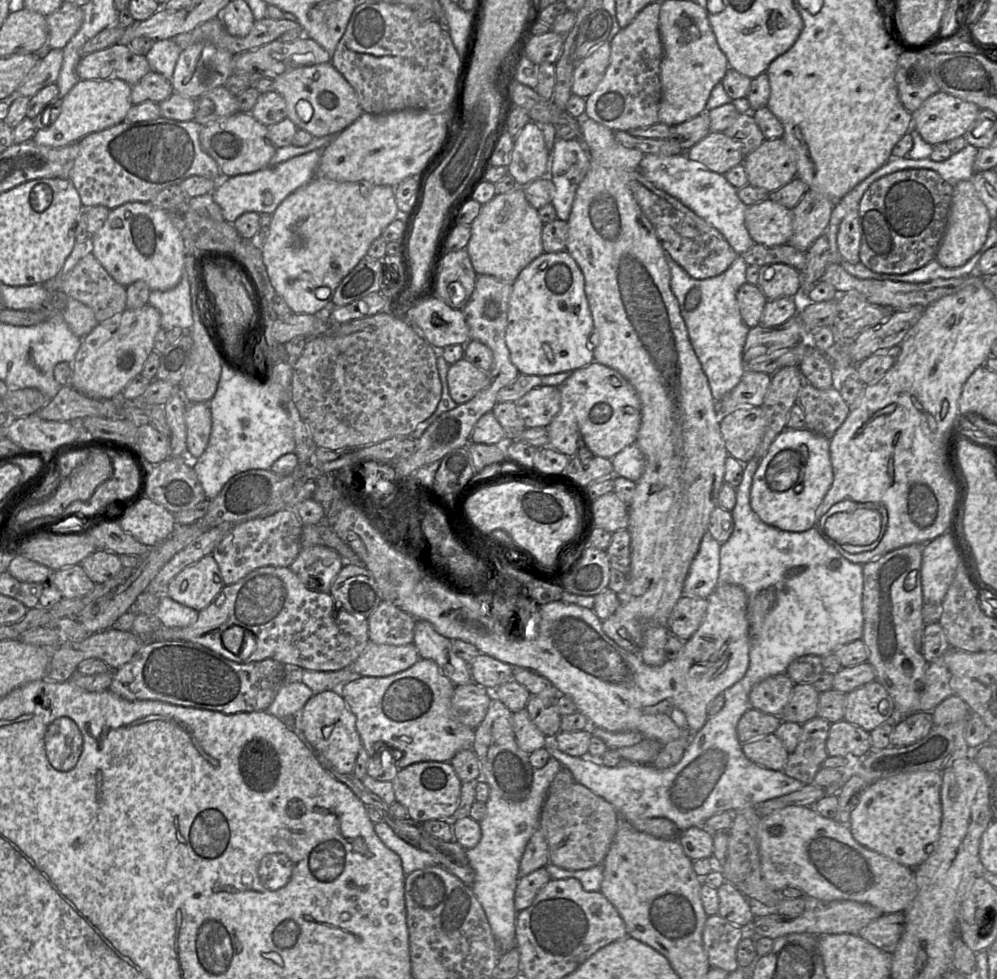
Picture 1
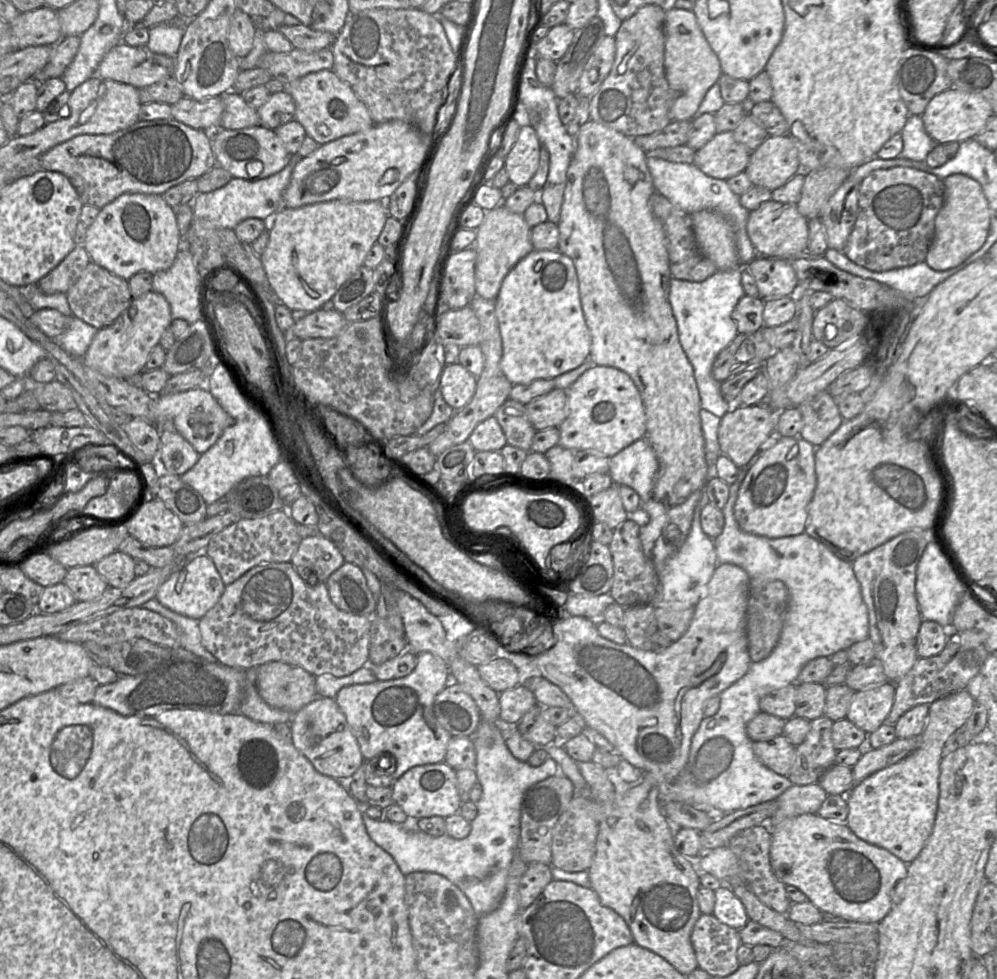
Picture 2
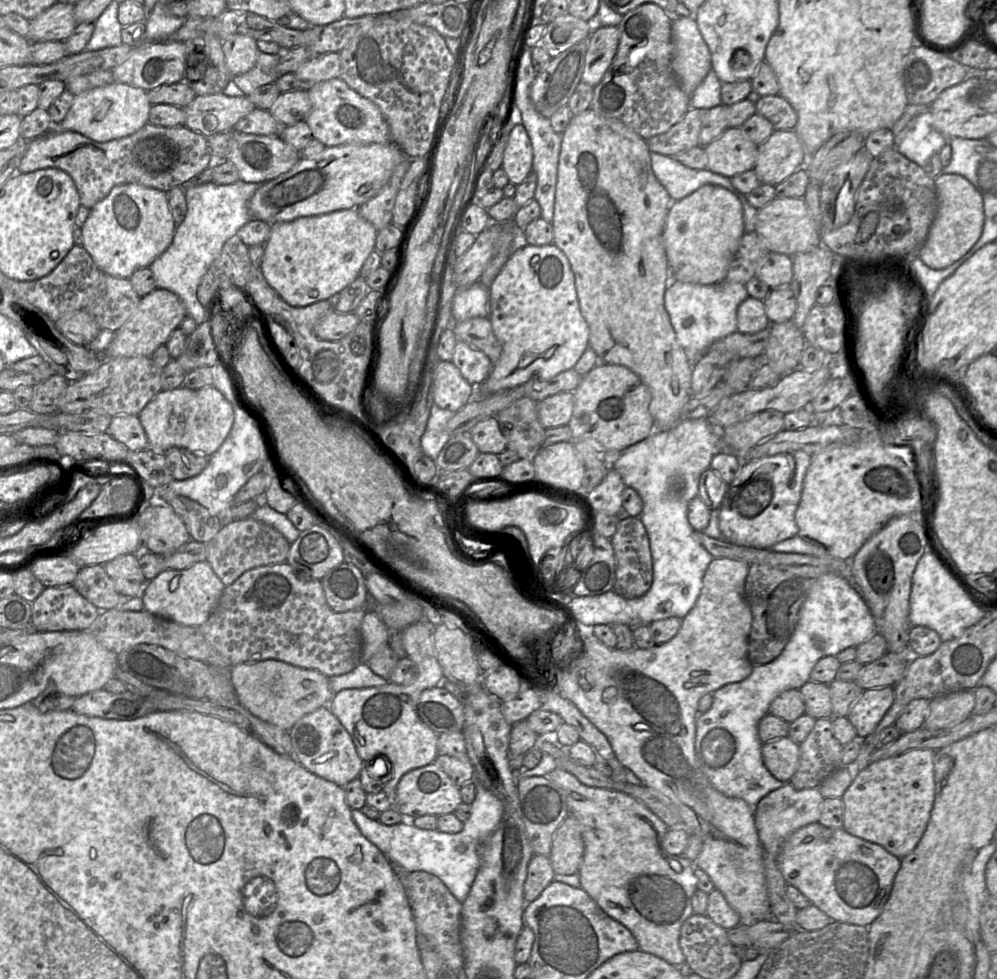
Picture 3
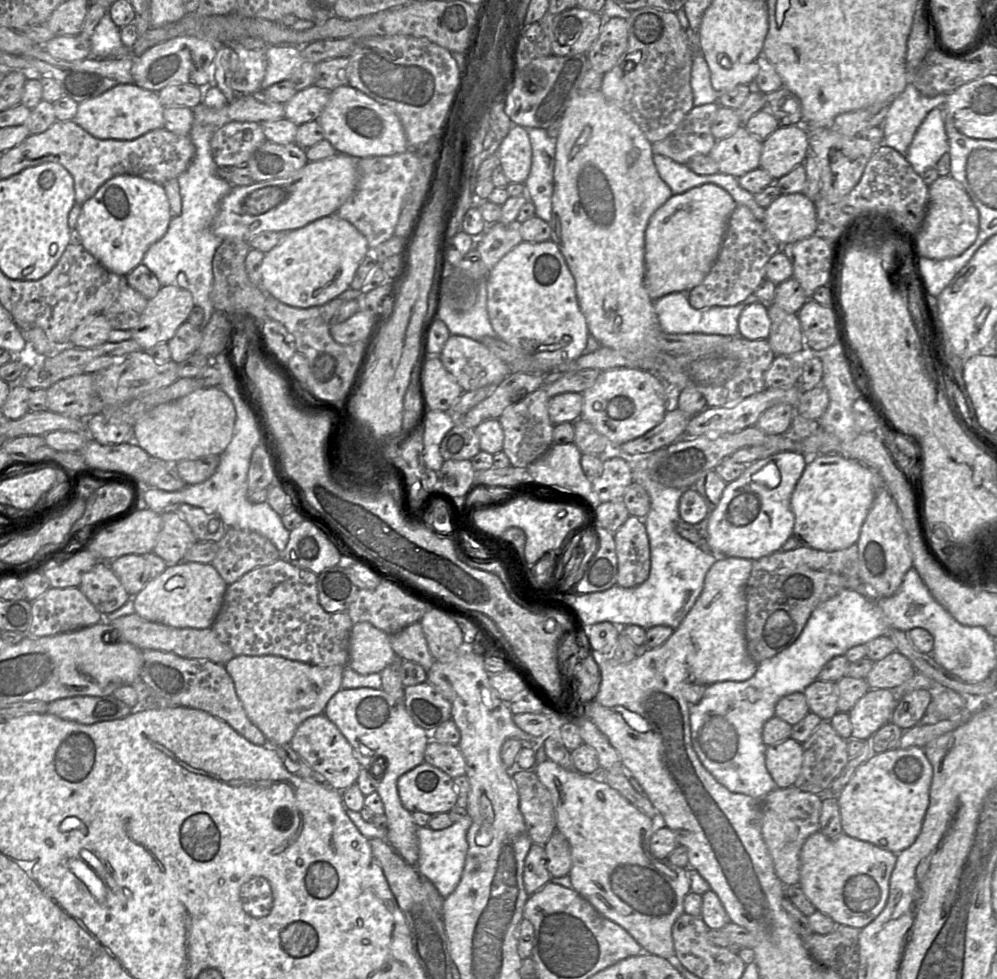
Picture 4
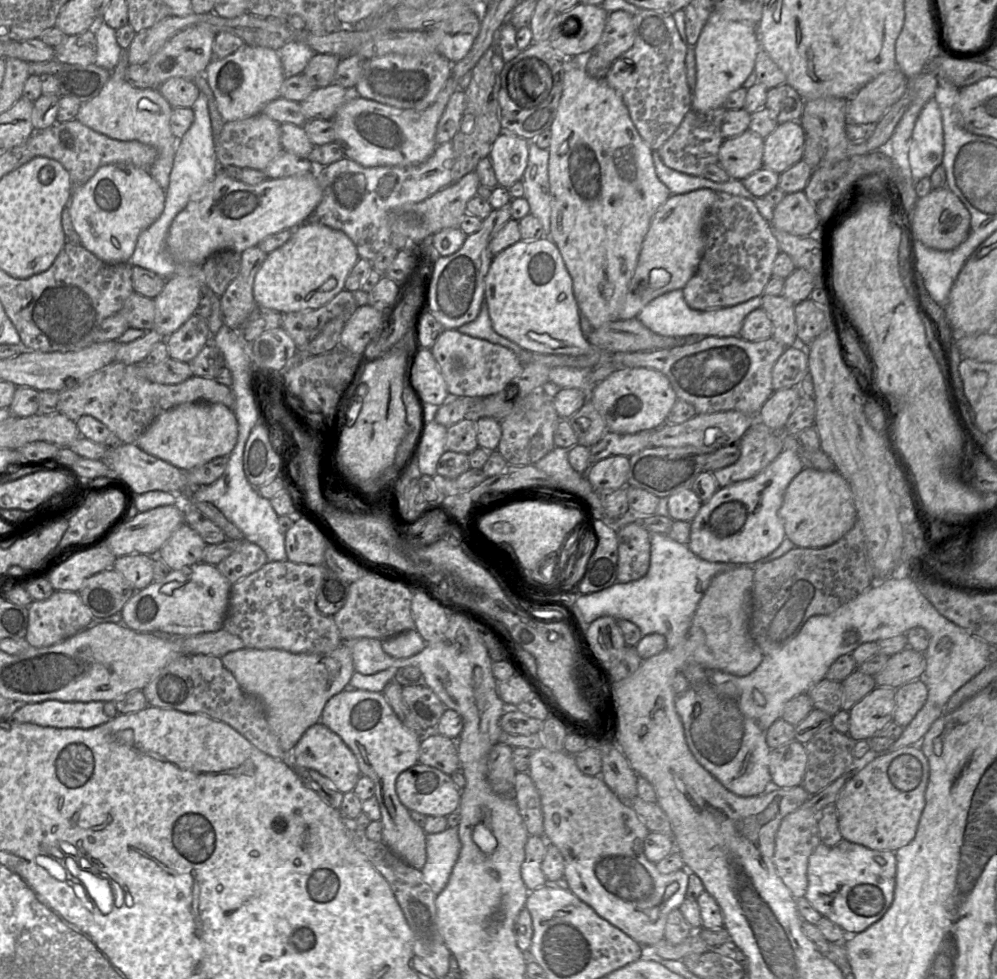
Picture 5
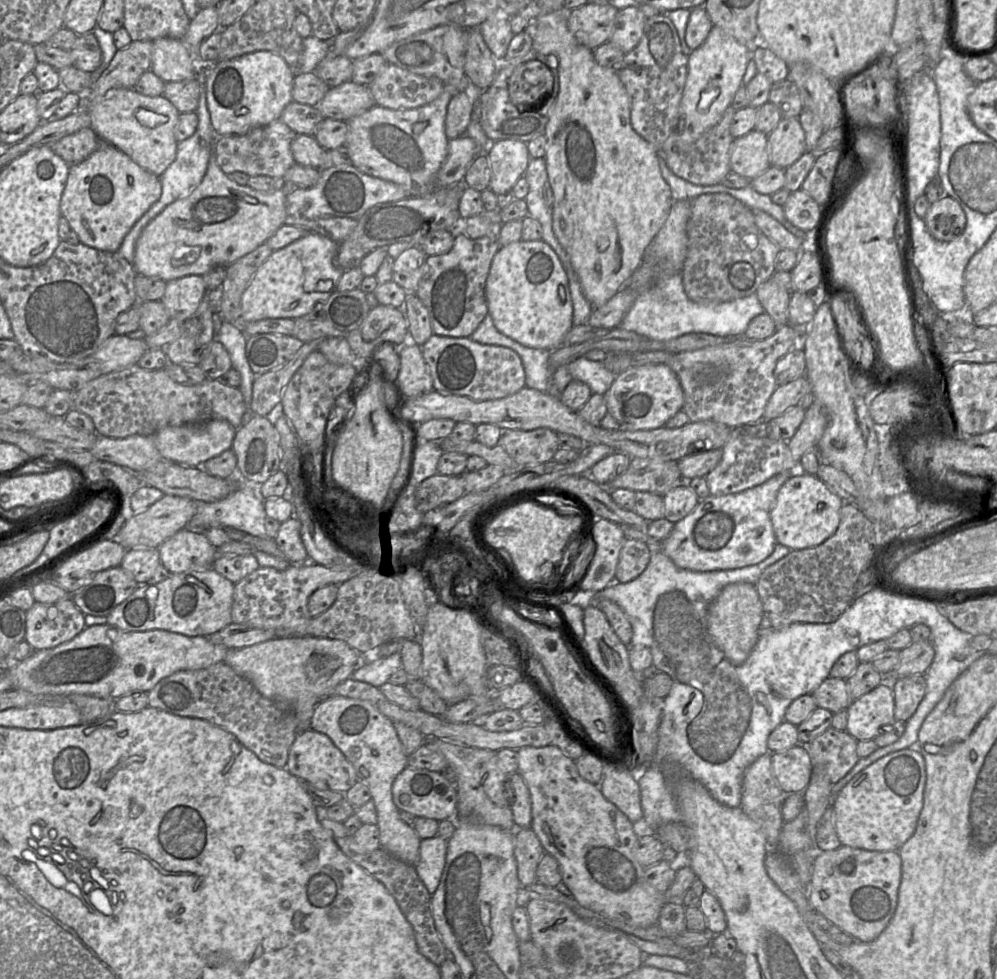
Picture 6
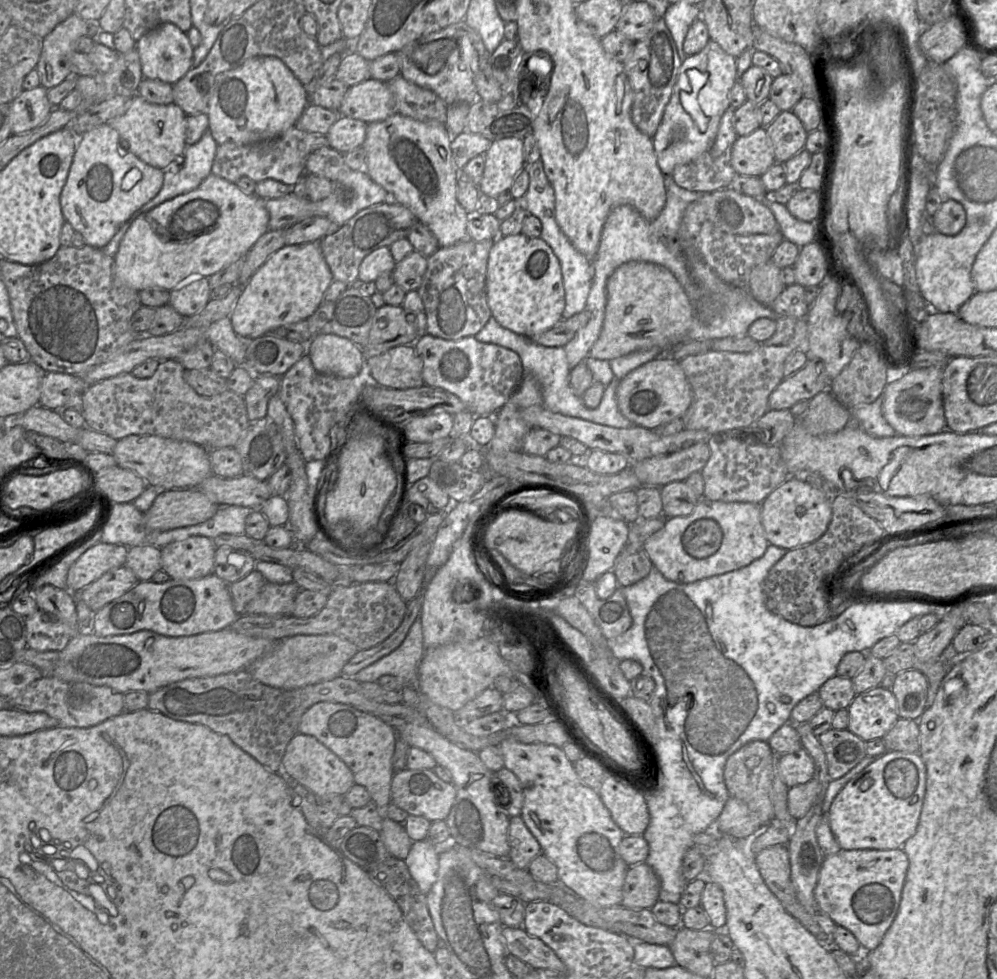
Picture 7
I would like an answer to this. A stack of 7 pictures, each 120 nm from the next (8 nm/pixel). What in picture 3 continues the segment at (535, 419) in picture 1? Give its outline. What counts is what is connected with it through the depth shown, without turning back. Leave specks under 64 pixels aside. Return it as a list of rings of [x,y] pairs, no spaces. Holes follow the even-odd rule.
[[[560,392],[538,402],[537,412],[545,429],[568,426],[574,410],[574,393]]]

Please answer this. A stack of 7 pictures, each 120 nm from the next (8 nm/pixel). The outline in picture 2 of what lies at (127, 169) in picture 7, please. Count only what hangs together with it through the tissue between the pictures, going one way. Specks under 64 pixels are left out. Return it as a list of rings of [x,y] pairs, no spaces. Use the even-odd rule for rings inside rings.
[[[125,193],[100,209],[95,221],[87,228],[83,247],[91,262],[124,280],[129,280],[139,272],[154,274],[169,269],[177,256],[179,242],[175,210],[165,202],[162,195]]]

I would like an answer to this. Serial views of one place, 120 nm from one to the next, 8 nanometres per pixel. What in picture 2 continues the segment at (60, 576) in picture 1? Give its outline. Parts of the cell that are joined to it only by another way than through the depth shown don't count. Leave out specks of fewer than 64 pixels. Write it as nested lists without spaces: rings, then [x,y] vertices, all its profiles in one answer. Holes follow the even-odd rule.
[[[93,565],[68,569],[63,583],[69,587],[76,602],[97,599],[109,587]]]

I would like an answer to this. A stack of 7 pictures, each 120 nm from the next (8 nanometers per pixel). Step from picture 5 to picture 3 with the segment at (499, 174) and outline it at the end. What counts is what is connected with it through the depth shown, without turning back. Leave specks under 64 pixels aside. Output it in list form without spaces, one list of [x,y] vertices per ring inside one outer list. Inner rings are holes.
[[[523,124],[513,127],[504,151],[502,168],[509,182],[520,185],[532,171],[533,147]]]

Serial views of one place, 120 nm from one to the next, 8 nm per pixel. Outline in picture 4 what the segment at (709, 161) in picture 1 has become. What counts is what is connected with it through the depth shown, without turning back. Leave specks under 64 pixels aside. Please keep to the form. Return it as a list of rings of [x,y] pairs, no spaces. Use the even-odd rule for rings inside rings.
[[[742,125],[733,135],[717,140],[709,156],[718,165],[719,173],[739,178],[760,167],[762,146],[763,140],[751,134],[745,126]]]

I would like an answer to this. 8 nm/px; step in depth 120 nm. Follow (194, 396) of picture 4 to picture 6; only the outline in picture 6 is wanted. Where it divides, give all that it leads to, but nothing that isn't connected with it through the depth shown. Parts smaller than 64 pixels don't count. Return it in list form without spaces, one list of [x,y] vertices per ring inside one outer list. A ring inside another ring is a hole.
[[[216,419],[200,424],[162,428],[153,435],[153,440],[163,459],[188,467],[201,467],[207,460],[231,449],[236,430],[227,421]]]

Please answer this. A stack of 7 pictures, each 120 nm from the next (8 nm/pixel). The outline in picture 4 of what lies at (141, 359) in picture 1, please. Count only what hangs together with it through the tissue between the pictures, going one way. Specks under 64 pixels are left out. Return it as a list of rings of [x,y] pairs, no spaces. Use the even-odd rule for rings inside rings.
[[[162,286],[157,295],[148,300],[132,338],[148,351],[160,343],[167,343],[177,329],[187,321],[195,307],[192,294],[177,286]]]

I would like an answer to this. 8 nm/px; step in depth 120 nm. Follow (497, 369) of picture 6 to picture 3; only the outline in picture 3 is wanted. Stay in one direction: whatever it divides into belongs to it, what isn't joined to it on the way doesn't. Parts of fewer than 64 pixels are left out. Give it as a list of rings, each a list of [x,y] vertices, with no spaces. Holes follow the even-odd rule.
[[[458,341],[451,362],[462,376],[476,388],[490,375],[494,364],[482,351],[469,344]]]

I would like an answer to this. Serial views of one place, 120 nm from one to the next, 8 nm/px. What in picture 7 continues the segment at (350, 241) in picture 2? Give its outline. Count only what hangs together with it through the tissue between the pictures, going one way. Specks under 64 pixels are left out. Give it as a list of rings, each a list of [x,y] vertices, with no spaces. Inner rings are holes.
[[[319,242],[285,245],[272,254],[242,287],[242,293],[230,315],[235,333],[244,341],[266,335],[275,328],[306,320],[323,303],[325,291],[334,281]]]

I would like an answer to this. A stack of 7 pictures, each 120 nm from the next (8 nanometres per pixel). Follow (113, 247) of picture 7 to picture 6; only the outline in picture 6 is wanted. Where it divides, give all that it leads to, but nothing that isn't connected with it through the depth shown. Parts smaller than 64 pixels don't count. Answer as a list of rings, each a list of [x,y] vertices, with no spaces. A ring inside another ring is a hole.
[[[200,65],[198,70],[197,79],[201,84],[201,93],[198,103],[198,107],[195,113],[198,115],[198,127],[196,132],[188,139],[181,141],[177,146],[177,155],[174,162],[166,169],[166,171],[159,177],[162,184],[162,194],[160,199],[155,202],[150,209],[135,223],[129,233],[125,236],[118,253],[124,257],[129,263],[134,260],[135,245],[142,230],[147,224],[159,215],[169,204],[173,203],[179,198],[182,198],[189,194],[194,188],[196,188],[203,180],[210,157],[214,151],[214,143],[216,136],[210,119],[210,113],[207,107],[206,98],[206,70],[209,65]]]

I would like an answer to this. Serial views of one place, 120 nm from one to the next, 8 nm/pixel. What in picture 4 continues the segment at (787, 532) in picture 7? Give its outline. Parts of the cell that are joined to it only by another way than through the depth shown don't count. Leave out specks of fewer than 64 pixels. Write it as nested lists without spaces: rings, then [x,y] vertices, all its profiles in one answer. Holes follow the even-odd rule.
[[[841,455],[811,457],[791,497],[795,516],[793,538],[807,548],[826,552],[857,543],[862,524],[881,487],[885,487],[881,476],[857,460]]]

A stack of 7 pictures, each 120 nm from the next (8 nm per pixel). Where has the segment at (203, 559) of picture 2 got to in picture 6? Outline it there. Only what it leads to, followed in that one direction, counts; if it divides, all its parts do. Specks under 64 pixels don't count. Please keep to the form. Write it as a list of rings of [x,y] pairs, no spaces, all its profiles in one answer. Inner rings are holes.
[[[212,567],[170,574],[162,582],[138,585],[126,600],[107,615],[107,624],[123,631],[166,630],[184,636],[207,637],[232,623],[234,585]]]

